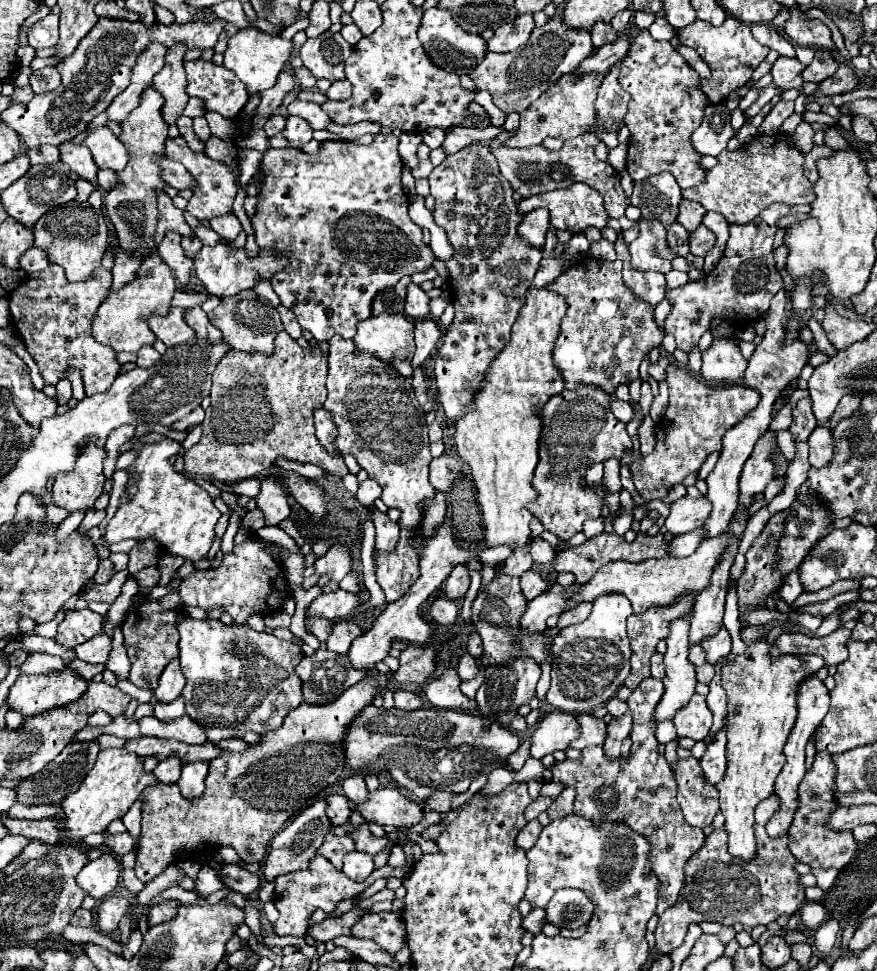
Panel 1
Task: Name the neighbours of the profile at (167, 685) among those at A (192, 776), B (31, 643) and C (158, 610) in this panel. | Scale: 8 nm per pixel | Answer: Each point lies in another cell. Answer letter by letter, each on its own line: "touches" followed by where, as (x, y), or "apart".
A: apart
B: apart
C: touches (163, 670)

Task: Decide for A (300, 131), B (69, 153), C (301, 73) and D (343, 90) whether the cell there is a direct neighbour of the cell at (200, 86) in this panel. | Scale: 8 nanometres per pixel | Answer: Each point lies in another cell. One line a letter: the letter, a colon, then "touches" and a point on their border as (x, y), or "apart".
A: apart
B: apart
C: apart
D: apart

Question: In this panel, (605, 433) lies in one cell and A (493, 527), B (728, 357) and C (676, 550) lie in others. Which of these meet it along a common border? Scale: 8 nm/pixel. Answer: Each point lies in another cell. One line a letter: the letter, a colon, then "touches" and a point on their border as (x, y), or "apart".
A: touches (538, 451)
B: apart
C: apart

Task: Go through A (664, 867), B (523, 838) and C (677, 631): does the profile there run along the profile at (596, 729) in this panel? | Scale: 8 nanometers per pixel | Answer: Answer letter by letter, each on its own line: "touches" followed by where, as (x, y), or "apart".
A: touches (590, 745)
B: apart
C: apart

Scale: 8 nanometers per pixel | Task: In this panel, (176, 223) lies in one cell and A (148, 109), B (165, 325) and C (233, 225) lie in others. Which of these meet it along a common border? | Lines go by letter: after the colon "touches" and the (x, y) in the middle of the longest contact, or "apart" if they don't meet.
A: touches (158, 216)
B: apart
C: apart

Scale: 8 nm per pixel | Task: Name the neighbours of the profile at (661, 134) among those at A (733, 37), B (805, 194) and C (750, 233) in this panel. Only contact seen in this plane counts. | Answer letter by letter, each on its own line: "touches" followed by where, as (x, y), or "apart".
A: touches (703, 91)
B: touches (699, 184)
C: apart

